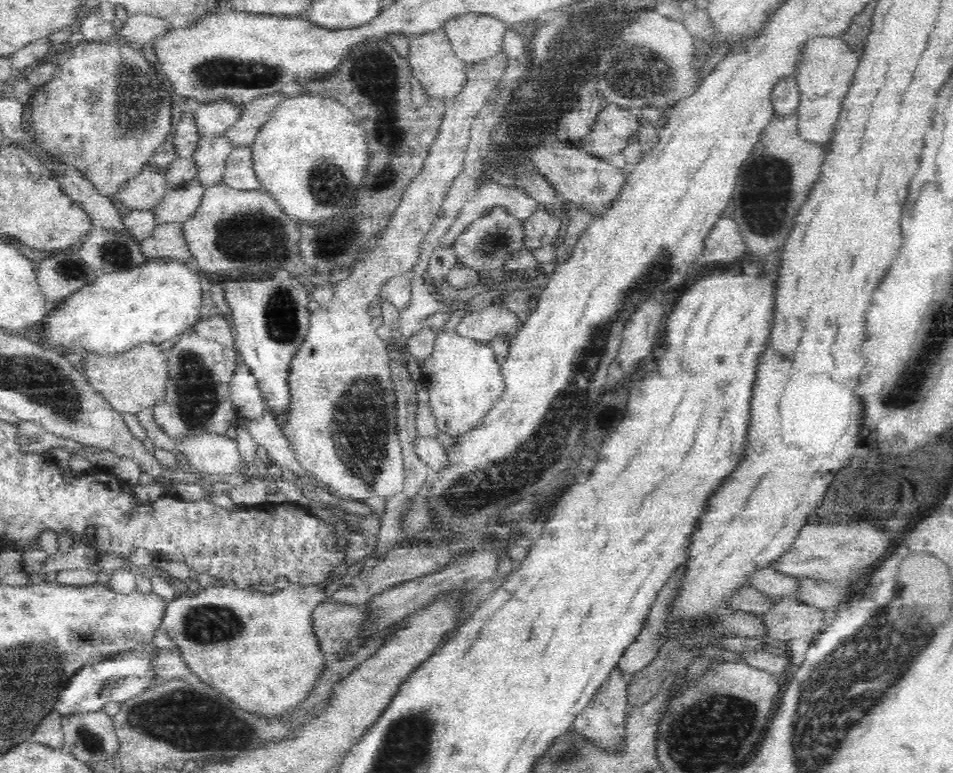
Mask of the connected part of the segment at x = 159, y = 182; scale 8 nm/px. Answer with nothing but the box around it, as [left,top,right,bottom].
[114,165,168,210]

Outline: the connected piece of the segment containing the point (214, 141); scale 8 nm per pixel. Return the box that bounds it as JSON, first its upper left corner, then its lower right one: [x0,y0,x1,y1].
[192,136,232,188]

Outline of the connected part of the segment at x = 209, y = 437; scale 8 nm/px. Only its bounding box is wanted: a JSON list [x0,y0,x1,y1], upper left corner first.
[175,433,244,475]

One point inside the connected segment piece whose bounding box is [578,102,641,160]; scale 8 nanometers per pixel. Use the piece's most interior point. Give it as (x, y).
(613, 127)

